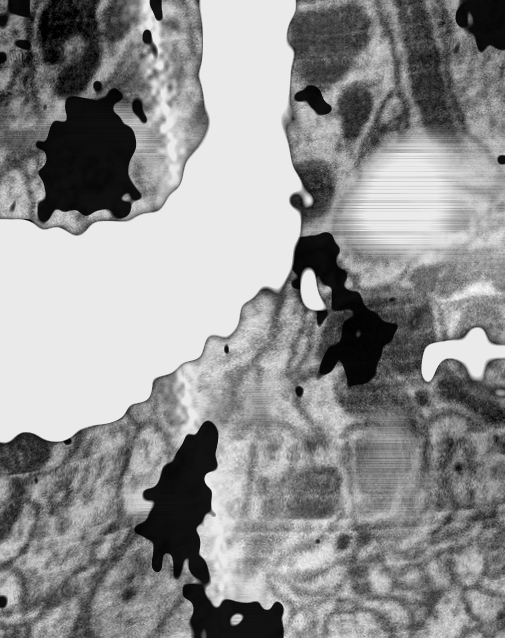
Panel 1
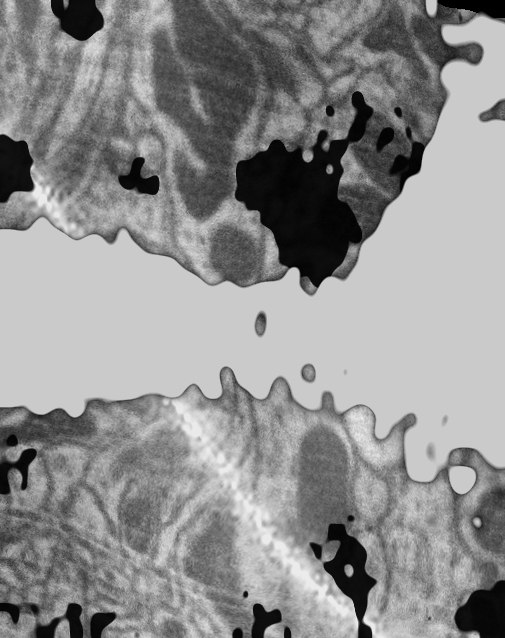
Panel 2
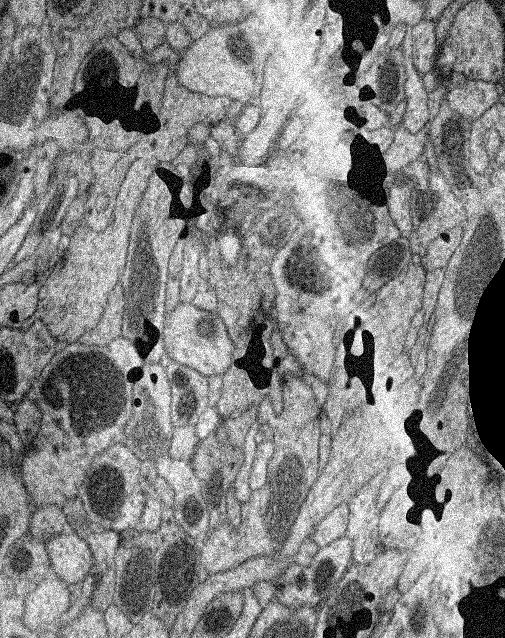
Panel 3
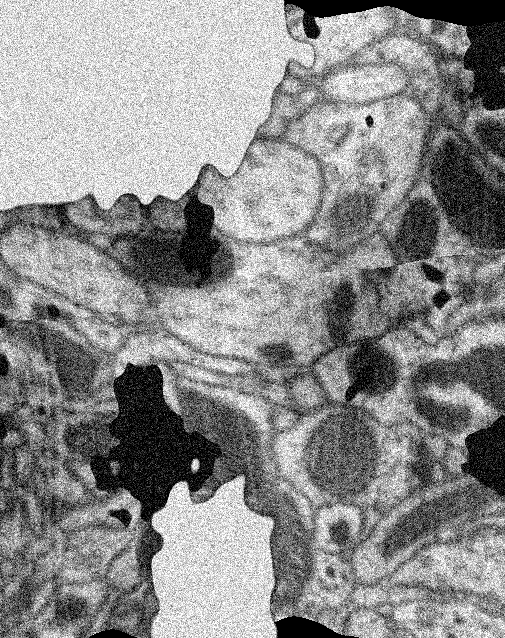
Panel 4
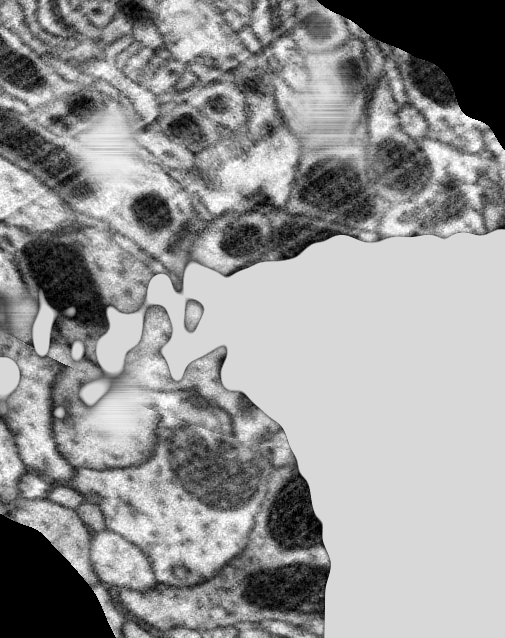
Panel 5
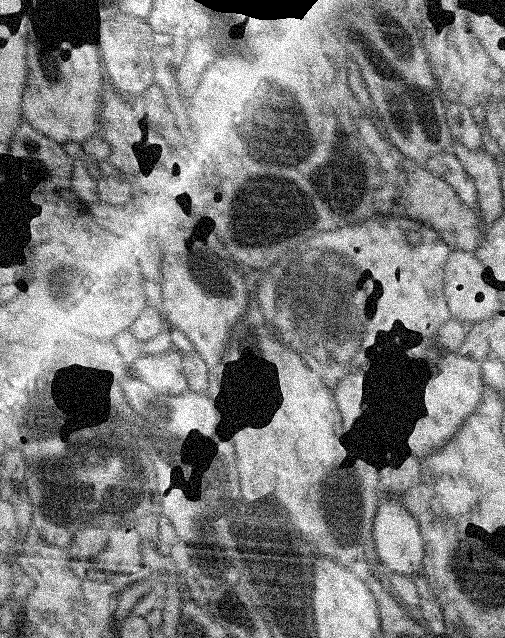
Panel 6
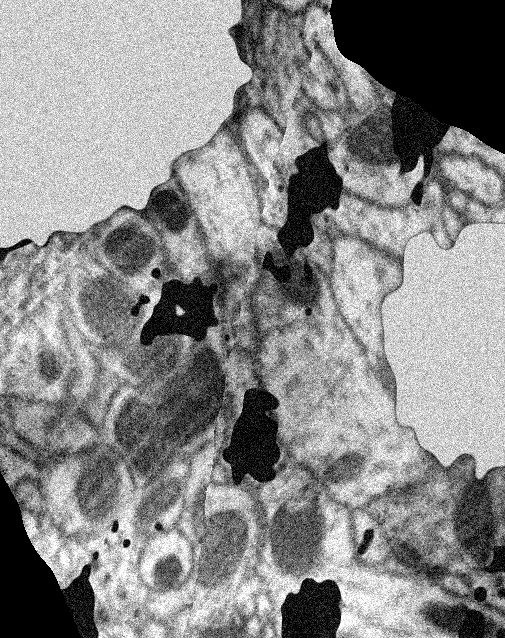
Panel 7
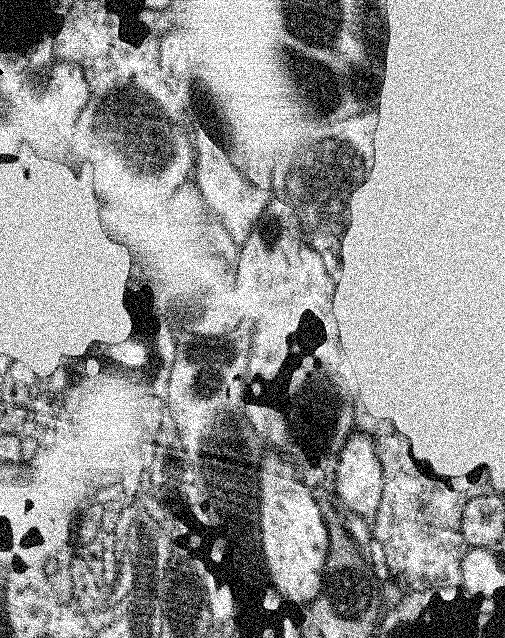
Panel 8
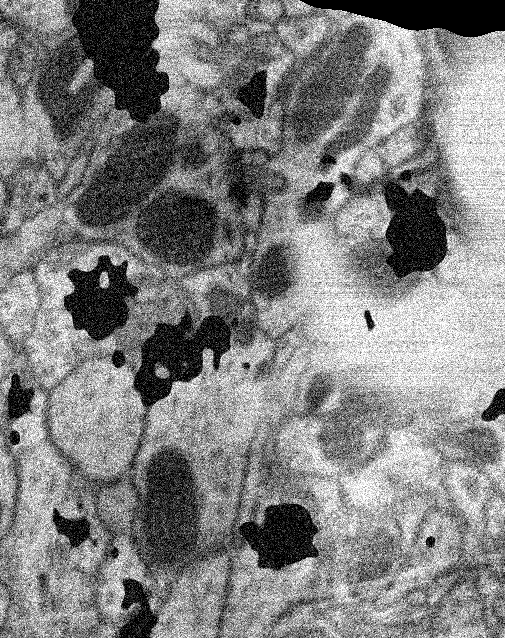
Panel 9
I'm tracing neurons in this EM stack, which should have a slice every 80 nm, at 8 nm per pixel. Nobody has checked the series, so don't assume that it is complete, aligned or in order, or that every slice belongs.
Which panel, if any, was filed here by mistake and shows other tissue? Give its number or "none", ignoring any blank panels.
3

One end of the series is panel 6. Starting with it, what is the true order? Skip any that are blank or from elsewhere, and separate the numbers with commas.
6, 8, 5, 9, 2, 4, 1, 7

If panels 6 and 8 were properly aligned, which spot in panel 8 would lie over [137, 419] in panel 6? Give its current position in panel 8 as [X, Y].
[169, 312]

